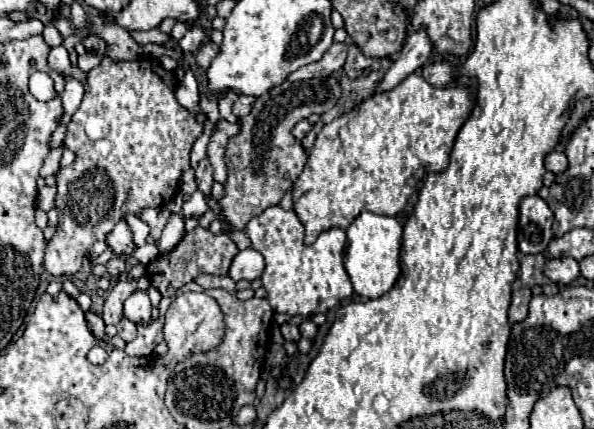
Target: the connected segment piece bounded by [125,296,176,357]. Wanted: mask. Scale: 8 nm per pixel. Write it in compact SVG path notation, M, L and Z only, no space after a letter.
M175 297L161 299L161 315L159 315L159 319L153 319L149 325L137 325L137 337L131 343L127 343L127 347L125 347L127 355L147 357L164 340L165 313Z

